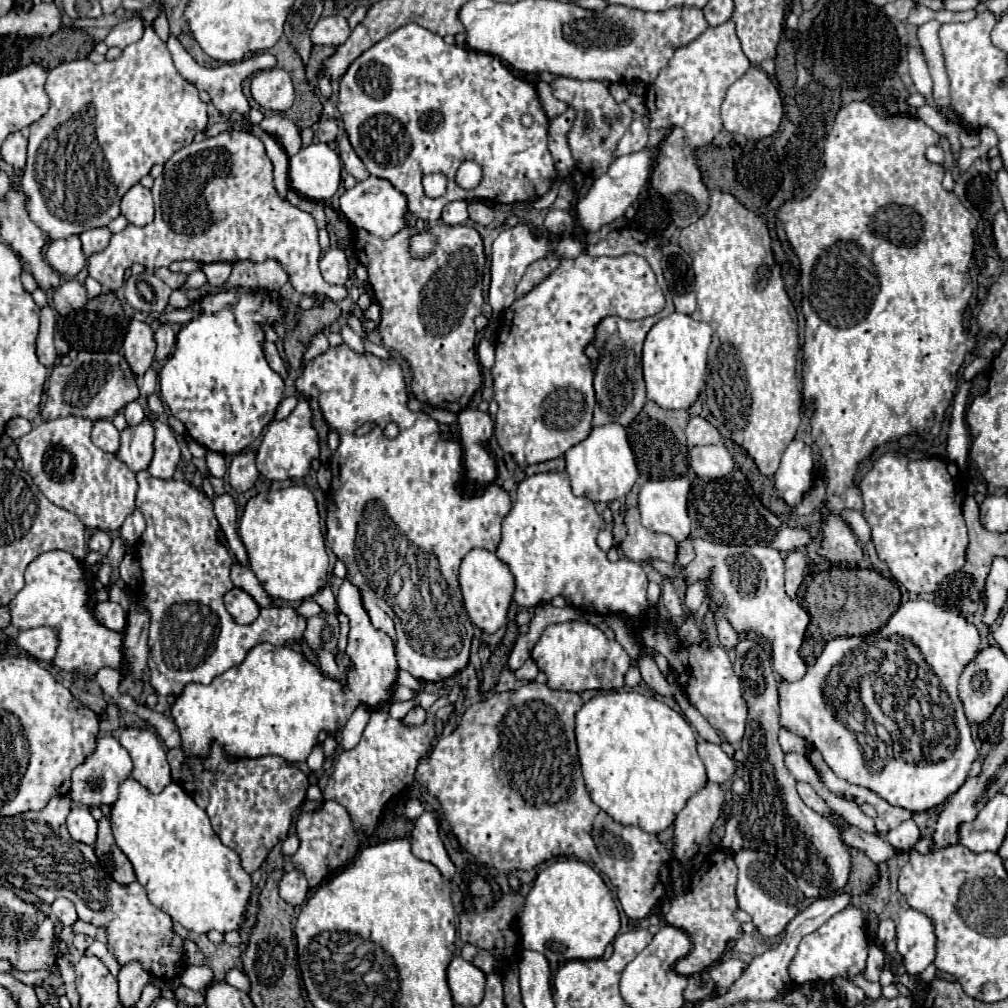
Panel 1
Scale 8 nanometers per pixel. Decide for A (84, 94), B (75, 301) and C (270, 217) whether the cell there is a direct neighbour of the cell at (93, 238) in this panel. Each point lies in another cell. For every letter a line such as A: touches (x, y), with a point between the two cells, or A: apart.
A: touches (92, 228)
B: apart
C: touches (103, 249)

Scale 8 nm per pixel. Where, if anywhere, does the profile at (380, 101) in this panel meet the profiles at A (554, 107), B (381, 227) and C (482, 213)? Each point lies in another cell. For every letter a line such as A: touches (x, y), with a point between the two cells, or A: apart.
A: touches (541, 103)
B: touches (395, 188)
C: touches (480, 199)

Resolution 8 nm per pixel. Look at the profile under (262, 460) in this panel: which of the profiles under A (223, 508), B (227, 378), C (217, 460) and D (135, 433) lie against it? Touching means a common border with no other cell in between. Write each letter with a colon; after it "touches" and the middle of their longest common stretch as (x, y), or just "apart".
A: apart
B: touches (264, 430)
C: apart
D: apart

